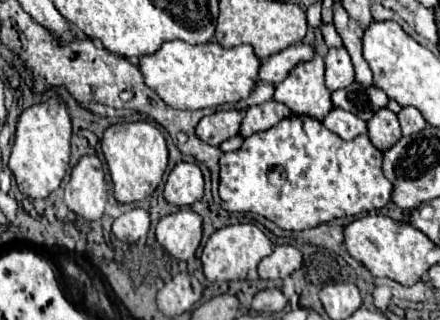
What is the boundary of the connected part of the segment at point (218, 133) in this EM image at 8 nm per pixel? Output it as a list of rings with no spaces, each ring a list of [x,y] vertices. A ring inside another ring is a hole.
[[[236,109],[216,111],[198,123],[196,135],[204,139],[204,143],[218,147],[226,139],[232,139],[240,133],[240,123],[242,123],[242,113]]]

